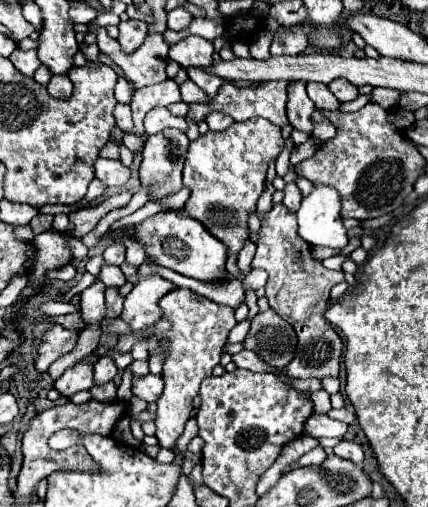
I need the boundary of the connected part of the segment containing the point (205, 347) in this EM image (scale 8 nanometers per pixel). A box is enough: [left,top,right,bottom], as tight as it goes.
[149,288,237,448]

